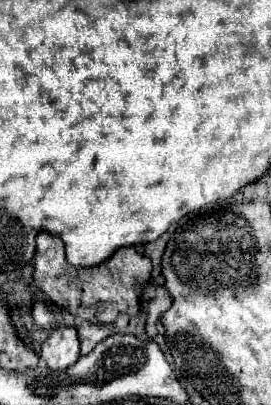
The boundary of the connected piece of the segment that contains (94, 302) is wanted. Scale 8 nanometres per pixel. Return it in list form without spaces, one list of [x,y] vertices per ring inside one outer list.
[[[40,233],[36,237],[36,255],[34,255],[34,281],[36,285],[58,305],[68,309],[74,317],[98,321],[98,323],[114,323],[118,313],[128,313],[130,317],[140,315],[142,287],[150,281],[152,261],[142,255],[136,247],[118,249],[108,261],[98,267],[78,269],[66,263],[64,259],[64,243],[50,235]]]

